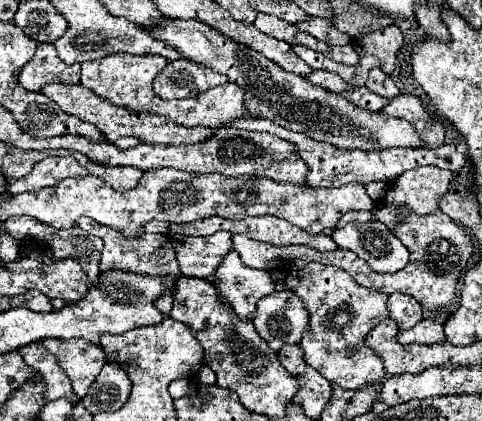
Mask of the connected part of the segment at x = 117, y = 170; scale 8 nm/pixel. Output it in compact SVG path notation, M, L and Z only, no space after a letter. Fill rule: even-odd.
M58 149L58 151L54 151L54 155L72 155L90 175L104 179L104 183L108 183L116 191L128 191L128 189L136 187L136 183L140 181L142 173L144 173L136 167L104 167L104 165L94 163L86 155L76 153L76 151L68 151L68 149Z

